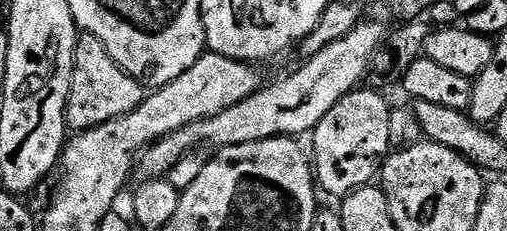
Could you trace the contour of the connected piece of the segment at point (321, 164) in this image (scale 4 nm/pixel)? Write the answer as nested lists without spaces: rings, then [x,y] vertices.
[[[356,88],[346,94],[341,101],[317,124],[313,132],[315,138],[315,158],[313,154],[313,173],[320,191],[327,194],[346,196],[360,190],[362,186],[372,185],[380,173],[385,159],[392,153],[389,140],[389,116],[392,103],[382,98],[375,88]]]

